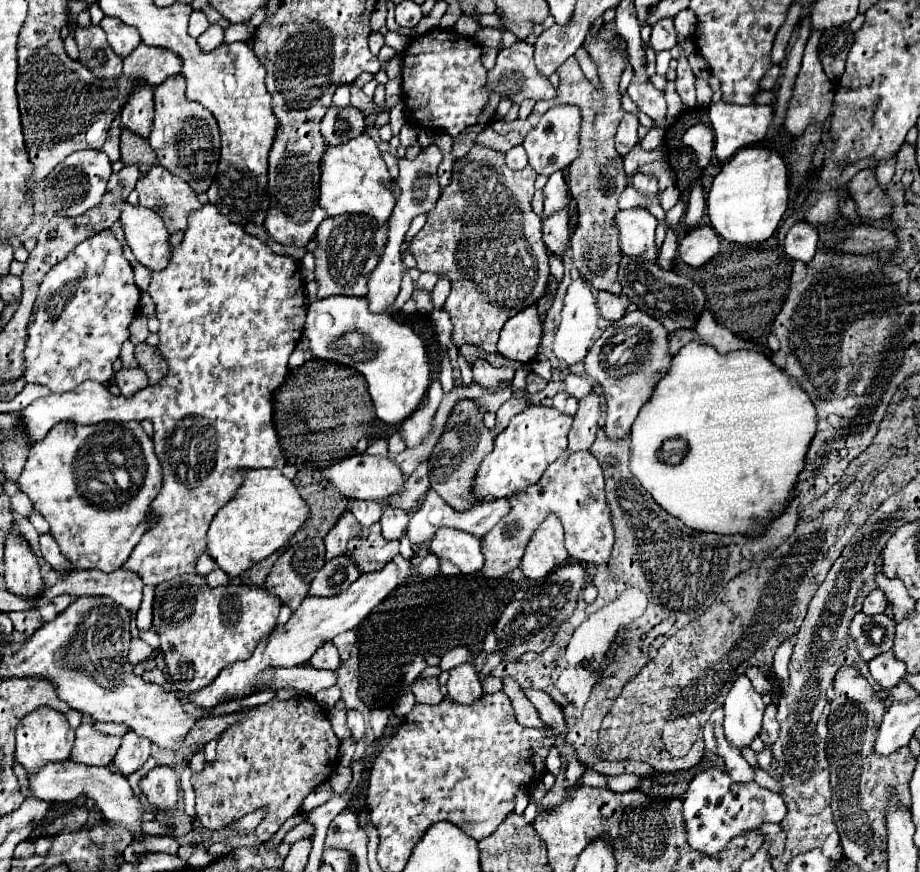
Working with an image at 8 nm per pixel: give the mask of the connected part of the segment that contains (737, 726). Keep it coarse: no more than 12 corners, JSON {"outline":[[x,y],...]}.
{"outline":[[751,680],[731,684],[723,728],[737,748],[761,730],[765,702]]}

